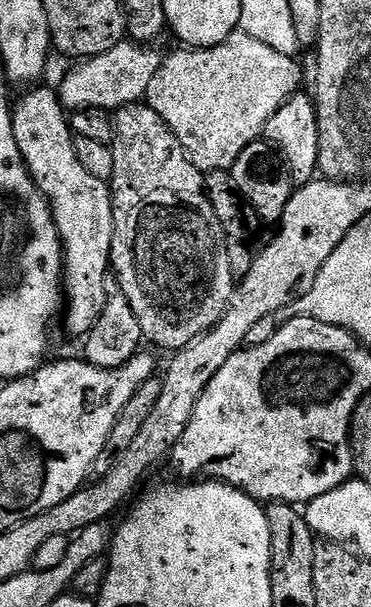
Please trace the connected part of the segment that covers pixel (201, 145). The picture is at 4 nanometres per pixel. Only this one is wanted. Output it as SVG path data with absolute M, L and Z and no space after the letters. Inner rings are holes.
M243 31L232 32L223 42L210 48L186 47L185 52L173 52L161 61L151 86L147 86L145 100L149 108L167 122L167 126L185 147L185 153L202 173L224 172L232 169L233 163L255 141L265 135L267 122L292 96L298 95L301 84L301 68L297 60L287 54L265 46Z

